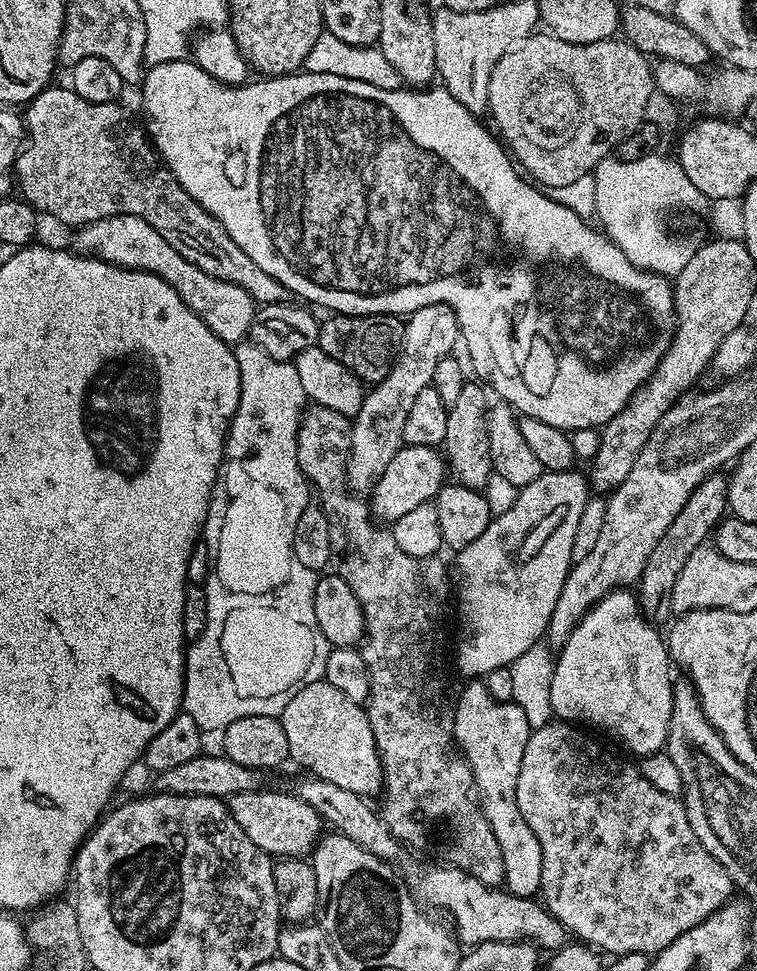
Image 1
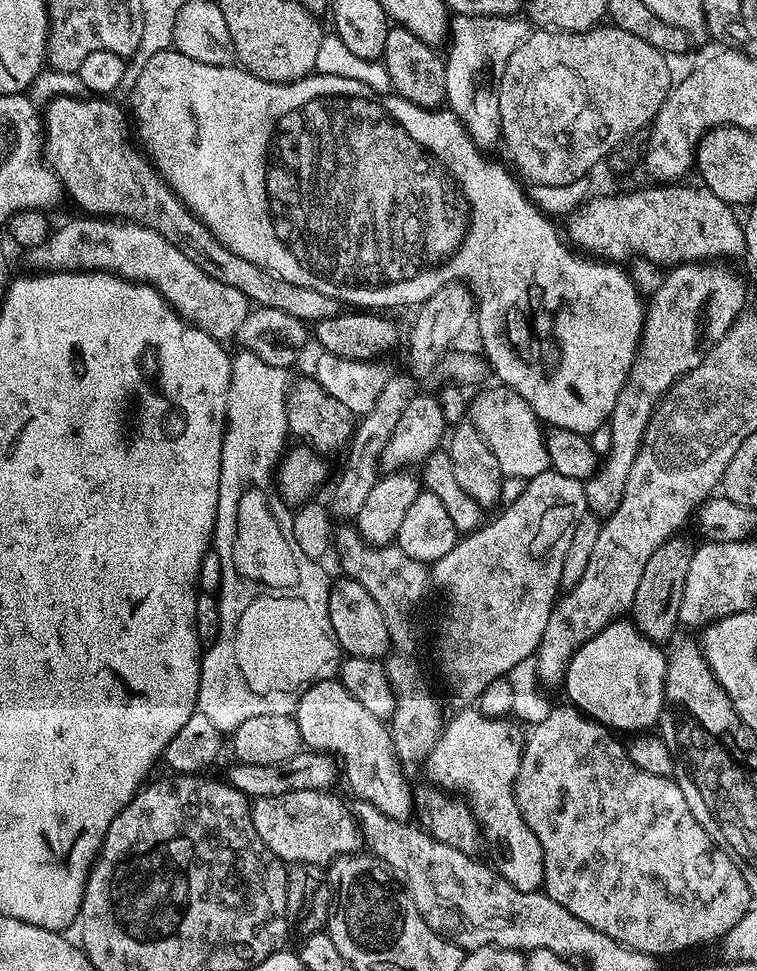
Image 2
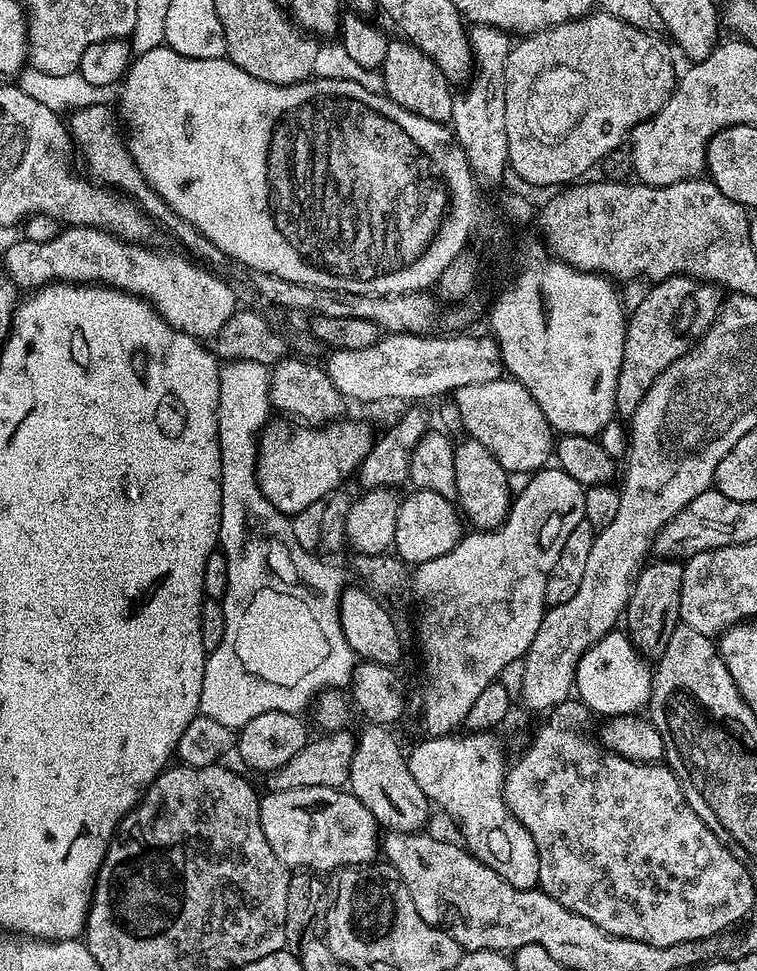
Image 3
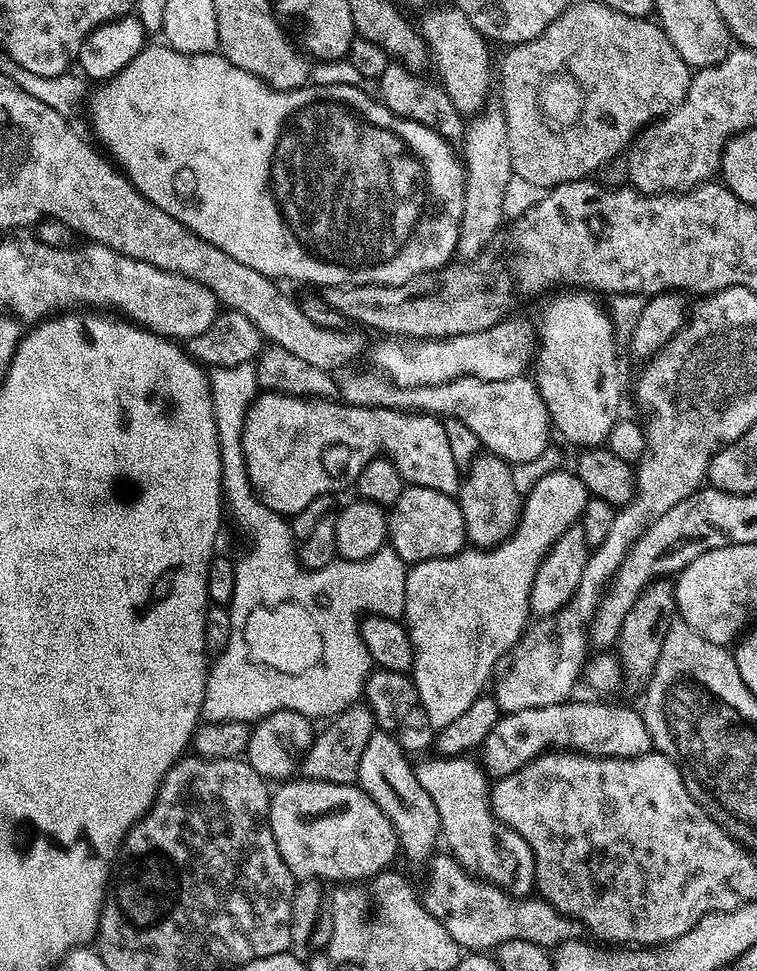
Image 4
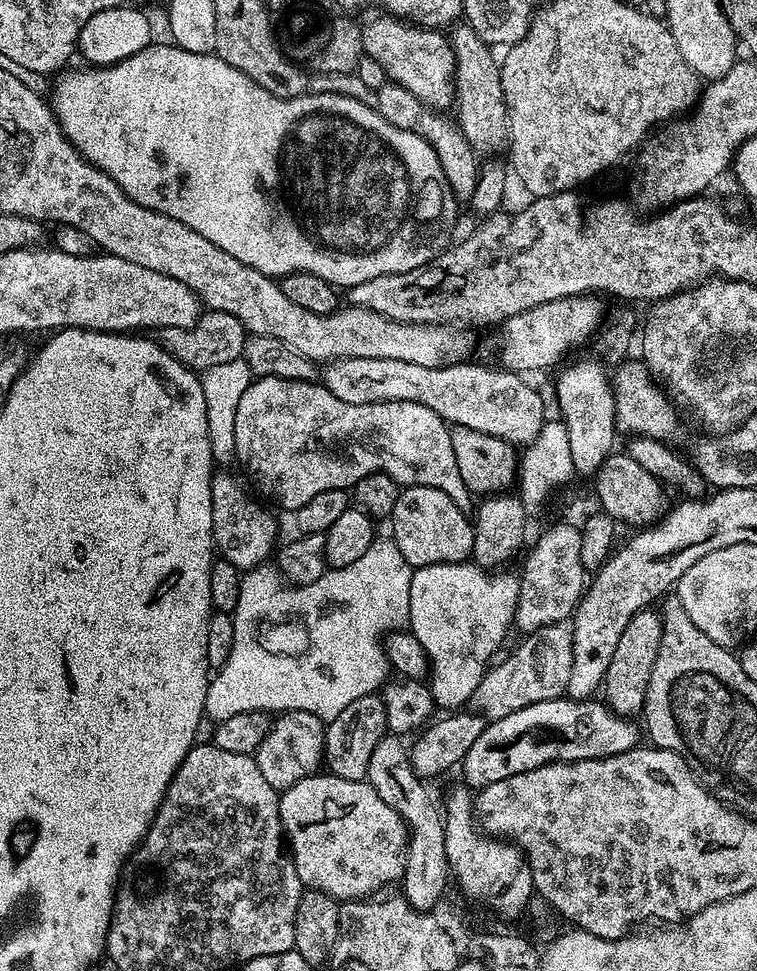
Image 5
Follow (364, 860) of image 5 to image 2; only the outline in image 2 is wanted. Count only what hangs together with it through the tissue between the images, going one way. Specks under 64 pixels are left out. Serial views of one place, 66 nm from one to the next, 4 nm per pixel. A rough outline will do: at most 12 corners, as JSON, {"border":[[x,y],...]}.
{"border":[[328,790],[261,796],[252,825],[289,865],[362,848],[351,807]]}

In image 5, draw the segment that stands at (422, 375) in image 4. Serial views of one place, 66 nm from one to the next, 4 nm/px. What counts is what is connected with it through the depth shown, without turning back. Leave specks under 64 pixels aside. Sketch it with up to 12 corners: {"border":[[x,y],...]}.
{"border":[[596,294],[558,298],[498,328],[507,371],[555,369],[601,331]]}

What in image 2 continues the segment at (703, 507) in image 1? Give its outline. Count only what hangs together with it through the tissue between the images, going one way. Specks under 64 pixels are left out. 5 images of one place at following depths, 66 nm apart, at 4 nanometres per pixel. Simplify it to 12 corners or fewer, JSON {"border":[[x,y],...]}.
{"border":[[665,540],[650,554],[630,605],[659,646],[680,624],[693,545]]}

